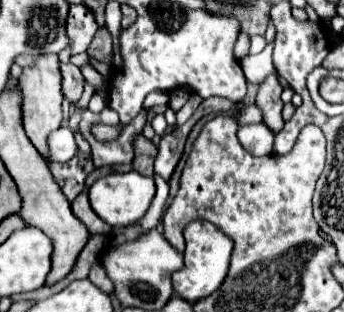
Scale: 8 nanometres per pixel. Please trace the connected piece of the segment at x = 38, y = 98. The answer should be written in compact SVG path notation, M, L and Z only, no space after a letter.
M55 54L49 56L39 56L37 64L33 68L25 68L21 78L19 78L25 102L23 102L23 126L27 132L27 138L31 144L39 150L41 156L49 160L47 152L47 136L61 126L63 112L61 112L61 72L59 72L59 58Z

